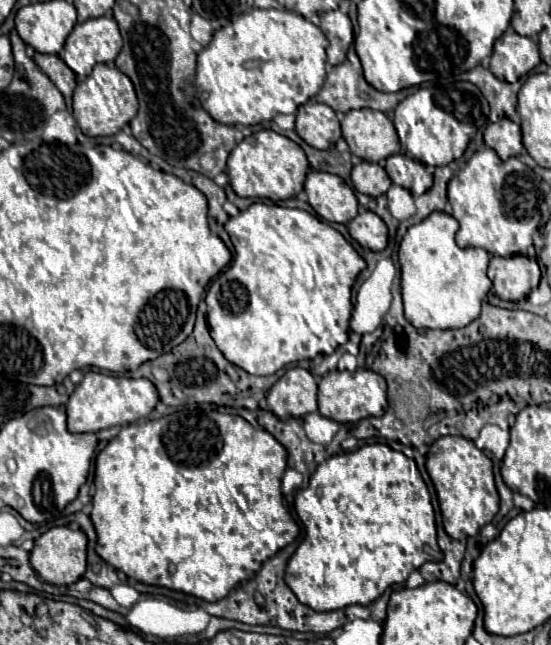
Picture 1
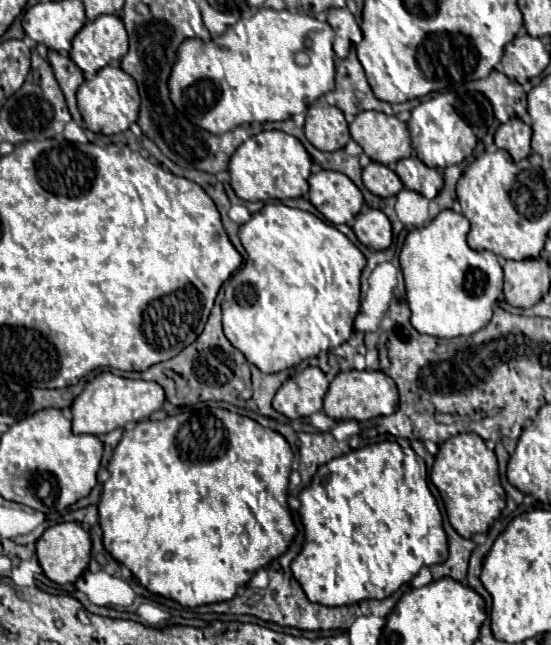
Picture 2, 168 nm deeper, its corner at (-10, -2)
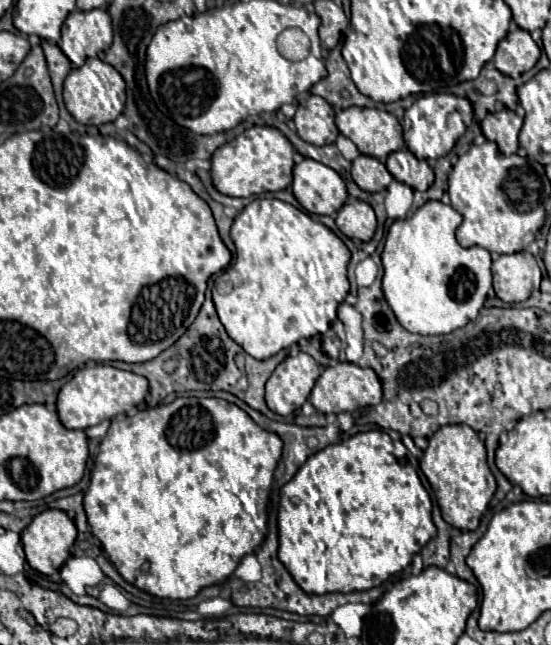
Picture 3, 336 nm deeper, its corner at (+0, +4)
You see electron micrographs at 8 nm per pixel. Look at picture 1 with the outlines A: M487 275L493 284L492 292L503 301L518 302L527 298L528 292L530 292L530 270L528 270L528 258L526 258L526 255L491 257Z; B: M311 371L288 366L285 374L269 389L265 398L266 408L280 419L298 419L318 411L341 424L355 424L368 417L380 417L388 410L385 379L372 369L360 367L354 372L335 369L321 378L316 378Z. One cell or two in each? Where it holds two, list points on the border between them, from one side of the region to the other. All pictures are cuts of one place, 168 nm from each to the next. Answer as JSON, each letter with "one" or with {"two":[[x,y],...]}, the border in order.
{"A":"one","B":{"two":[[318,378],[316,381],[316,405],[318,410]]}}

